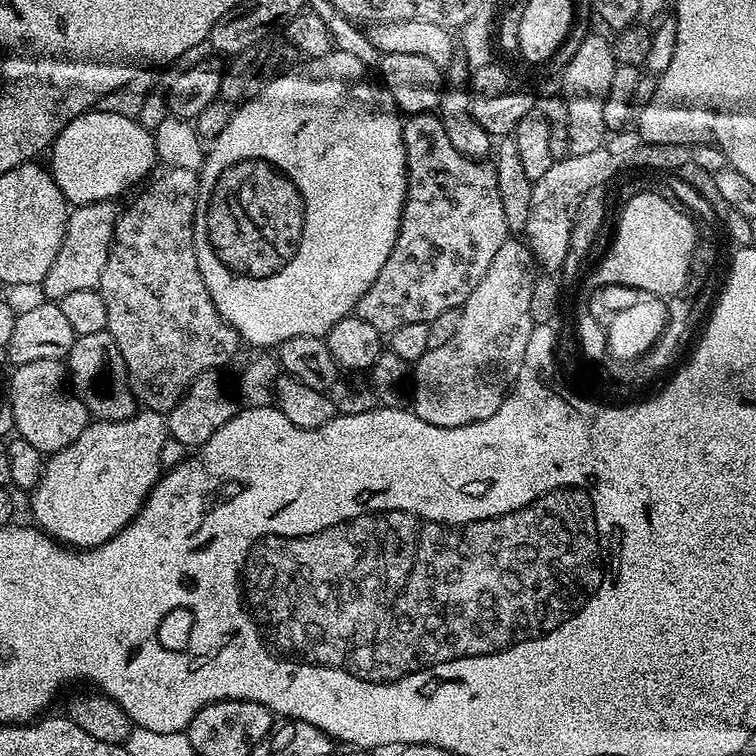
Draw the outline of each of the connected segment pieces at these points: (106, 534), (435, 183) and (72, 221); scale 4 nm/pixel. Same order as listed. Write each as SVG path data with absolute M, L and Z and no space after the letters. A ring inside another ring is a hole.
M141 409L133 418L89 423L73 443L45 461L41 477L31 493L33 523L53 539L74 548L87 550L104 544L136 515L147 499L159 477L160 454L169 438L167 419L155 409Z
M417 112L402 127L408 189L400 229L386 266L354 309L362 322L370 322L381 334L410 326L410 322L429 325L446 310L464 305L510 236L495 167L463 156L450 142L439 115Z
M100 200L96 204L81 204L69 211L62 246L54 258L54 266L50 266L42 281L42 289L49 301L58 302L74 290L86 290L99 285L100 275L108 261L108 252L112 248L112 235L116 233L118 208L114 205L112 200Z

